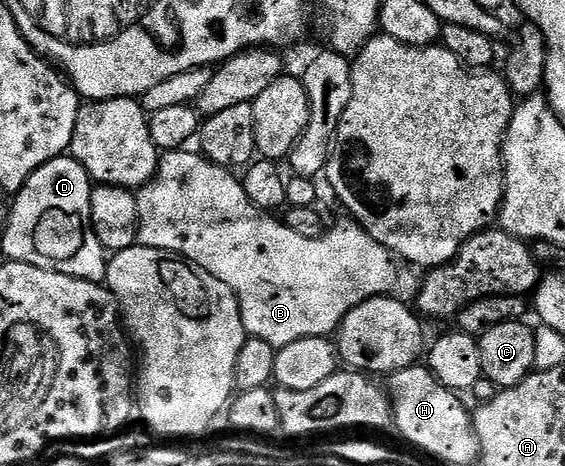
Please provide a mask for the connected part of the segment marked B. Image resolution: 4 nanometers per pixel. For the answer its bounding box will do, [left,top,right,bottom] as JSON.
[138,150,395,350]

